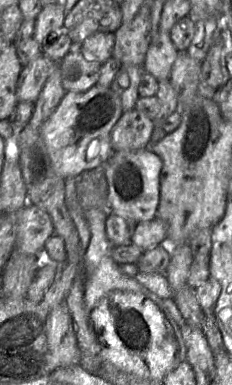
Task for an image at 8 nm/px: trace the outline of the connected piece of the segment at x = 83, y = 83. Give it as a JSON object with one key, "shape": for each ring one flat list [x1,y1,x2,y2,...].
{"shape":[[74,46,59,62,62,85,66,91,85,92,98,83,103,64,85,58]]}

